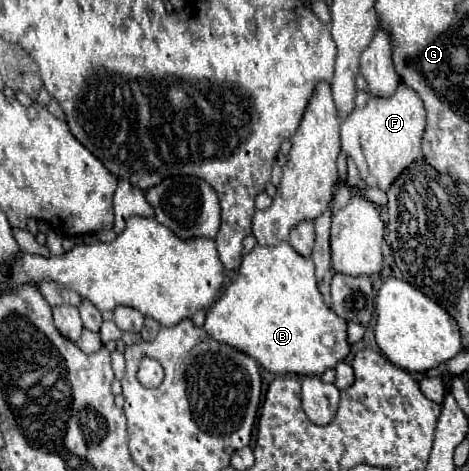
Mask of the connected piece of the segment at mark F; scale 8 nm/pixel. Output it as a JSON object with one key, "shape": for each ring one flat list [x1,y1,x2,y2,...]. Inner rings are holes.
{"shape":[[400,80,392,96,370,96,364,108,356,108,342,120,342,150,356,162,368,186,388,190,404,166,422,158,422,134,426,128,426,108,420,96]]}

